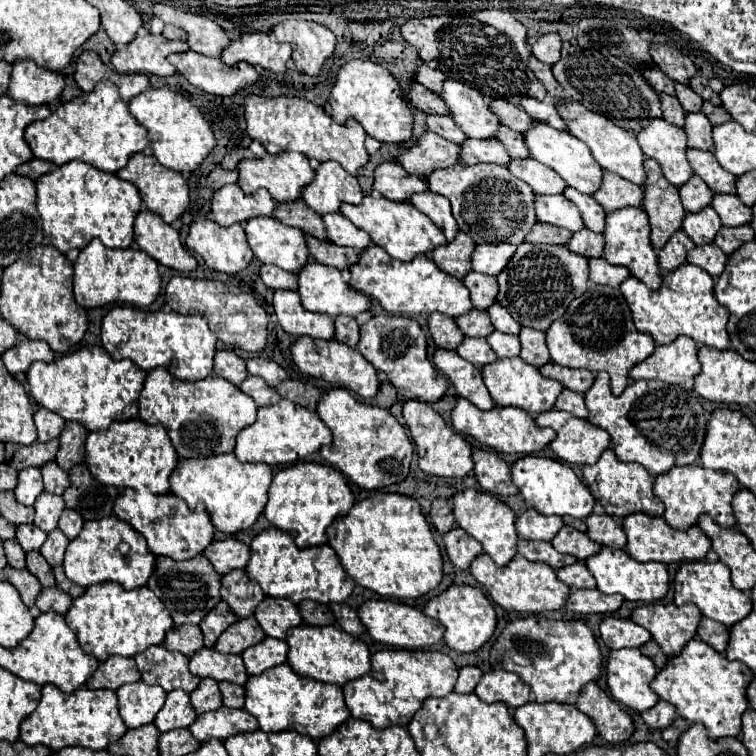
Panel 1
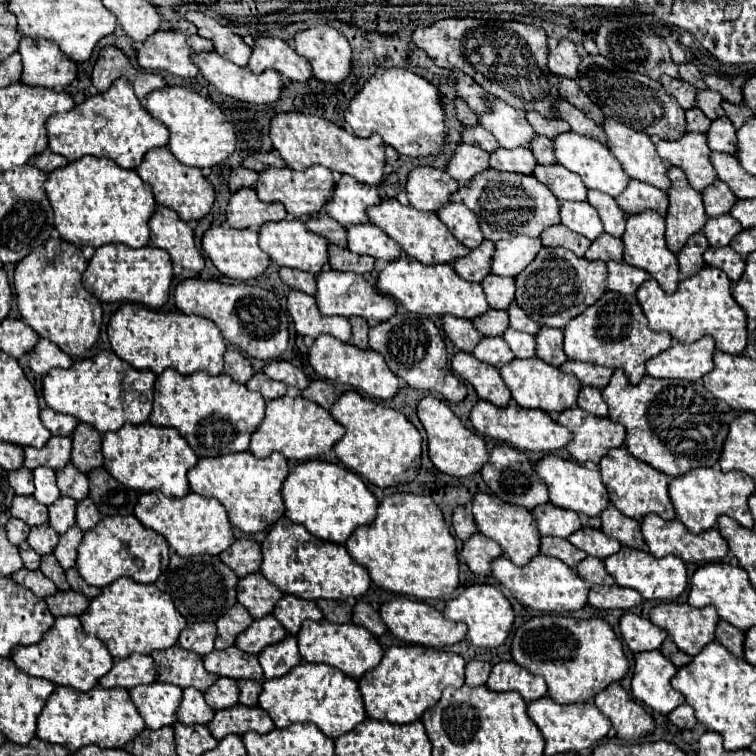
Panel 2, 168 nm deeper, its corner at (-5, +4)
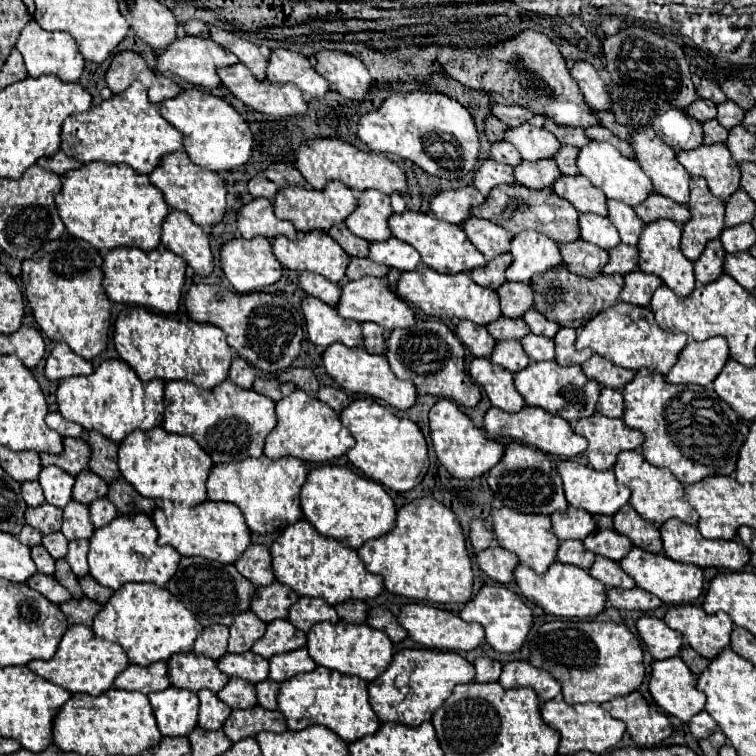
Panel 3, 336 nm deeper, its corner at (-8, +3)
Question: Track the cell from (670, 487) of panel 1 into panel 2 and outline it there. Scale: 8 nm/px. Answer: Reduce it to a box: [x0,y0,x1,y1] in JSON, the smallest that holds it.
[669,467,755,533]

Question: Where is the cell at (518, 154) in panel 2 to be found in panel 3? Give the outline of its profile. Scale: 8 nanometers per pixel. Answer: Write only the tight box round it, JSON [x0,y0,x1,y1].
[514,160,562,190]

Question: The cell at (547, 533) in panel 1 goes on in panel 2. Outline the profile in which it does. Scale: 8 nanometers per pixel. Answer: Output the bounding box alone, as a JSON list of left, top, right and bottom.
[533,503,581,537]

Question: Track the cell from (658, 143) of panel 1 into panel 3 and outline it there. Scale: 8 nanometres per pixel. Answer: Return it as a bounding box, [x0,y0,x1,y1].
[678,144,740,200]

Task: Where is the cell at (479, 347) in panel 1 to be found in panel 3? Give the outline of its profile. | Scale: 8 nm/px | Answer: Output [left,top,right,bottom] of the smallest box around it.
[490,340,530,372]

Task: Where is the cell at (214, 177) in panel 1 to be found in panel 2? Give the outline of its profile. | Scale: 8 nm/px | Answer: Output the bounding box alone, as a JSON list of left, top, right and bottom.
[229,167,257,191]

